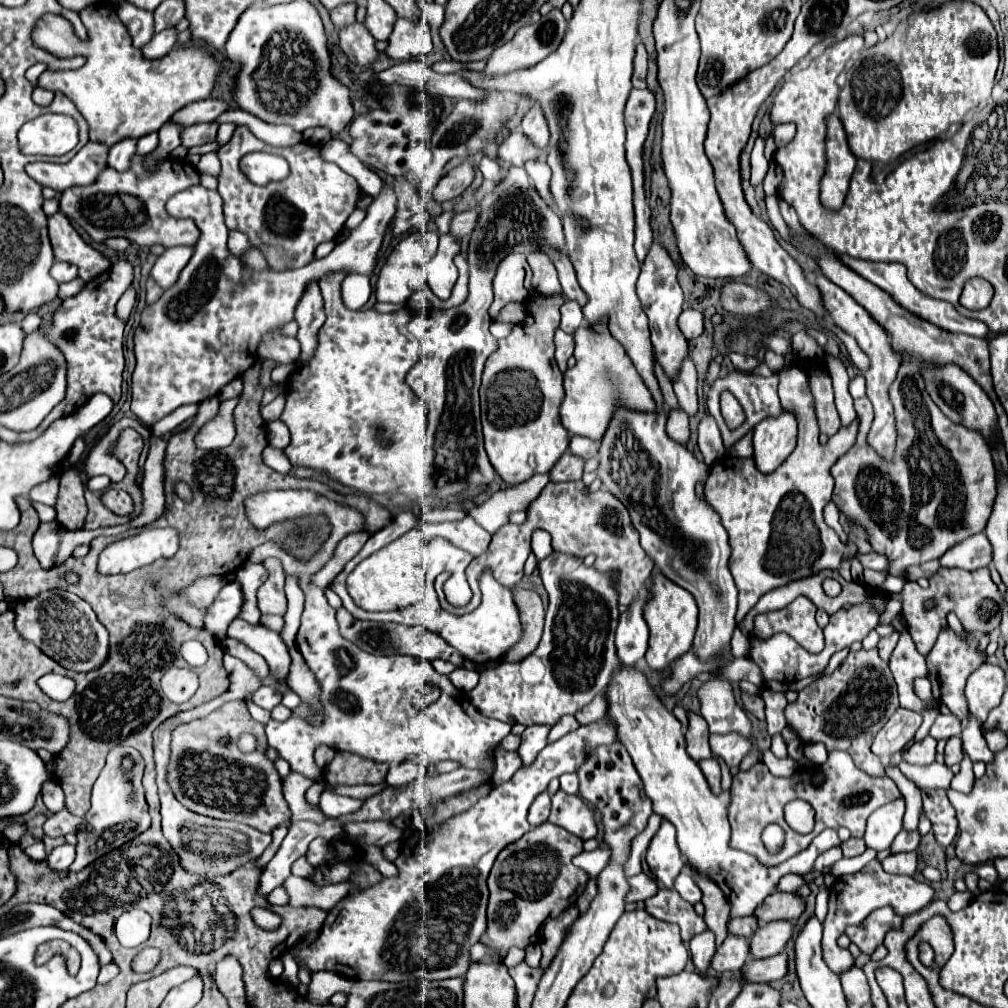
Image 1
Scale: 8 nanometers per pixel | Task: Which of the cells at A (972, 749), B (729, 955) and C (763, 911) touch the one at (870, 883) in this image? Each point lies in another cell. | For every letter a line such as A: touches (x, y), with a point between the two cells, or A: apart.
A: apart
B: apart
C: apart

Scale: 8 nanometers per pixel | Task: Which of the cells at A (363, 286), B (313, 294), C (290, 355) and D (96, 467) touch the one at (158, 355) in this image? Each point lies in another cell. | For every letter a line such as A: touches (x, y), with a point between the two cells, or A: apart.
A: touches (360, 273)
B: touches (301, 297)
C: touches (261, 337)
D: touches (141, 421)

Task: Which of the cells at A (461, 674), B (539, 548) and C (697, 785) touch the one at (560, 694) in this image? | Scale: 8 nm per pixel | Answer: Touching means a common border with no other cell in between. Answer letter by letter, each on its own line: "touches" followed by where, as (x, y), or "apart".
A: touches (476, 685)
B: touches (545, 557)
C: touches (613, 677)

